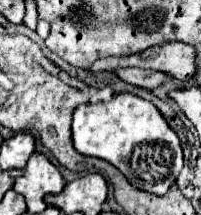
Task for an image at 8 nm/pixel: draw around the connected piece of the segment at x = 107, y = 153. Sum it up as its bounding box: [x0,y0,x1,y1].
[72,93,182,195]

